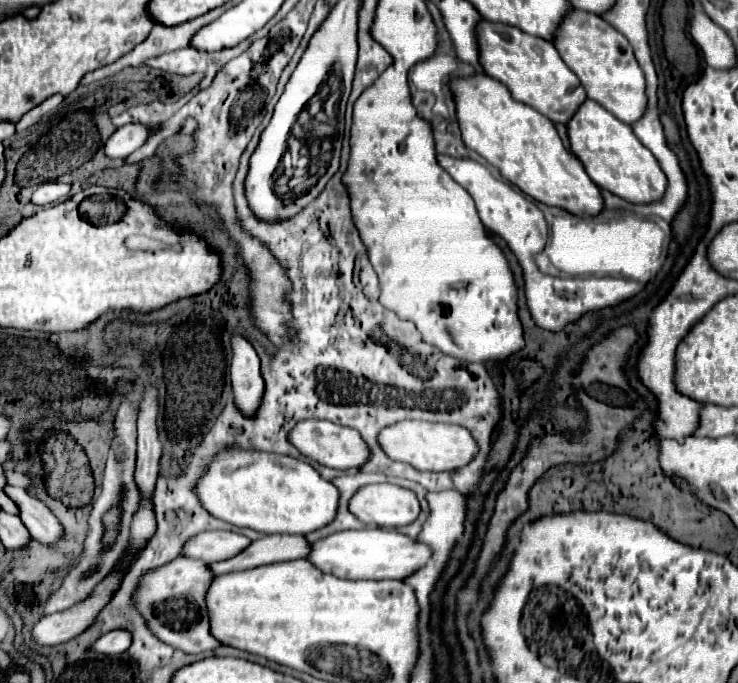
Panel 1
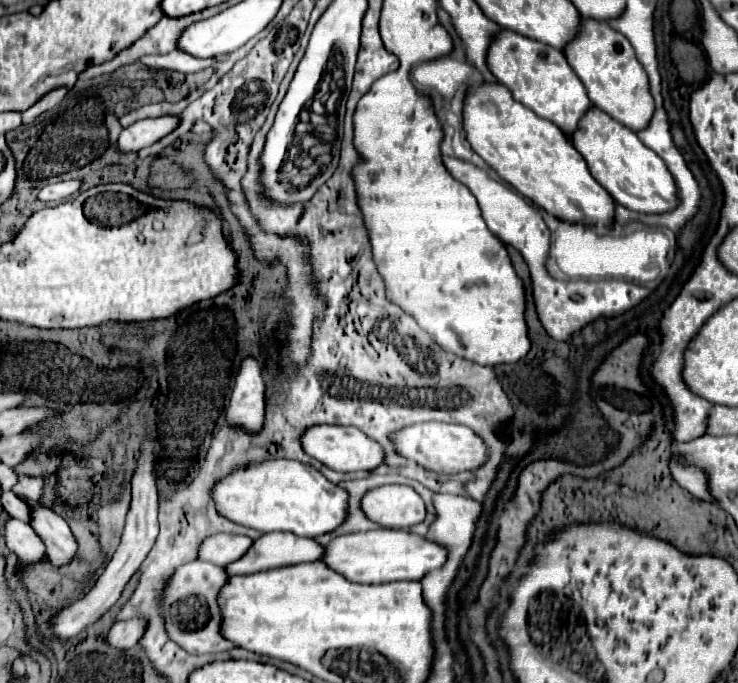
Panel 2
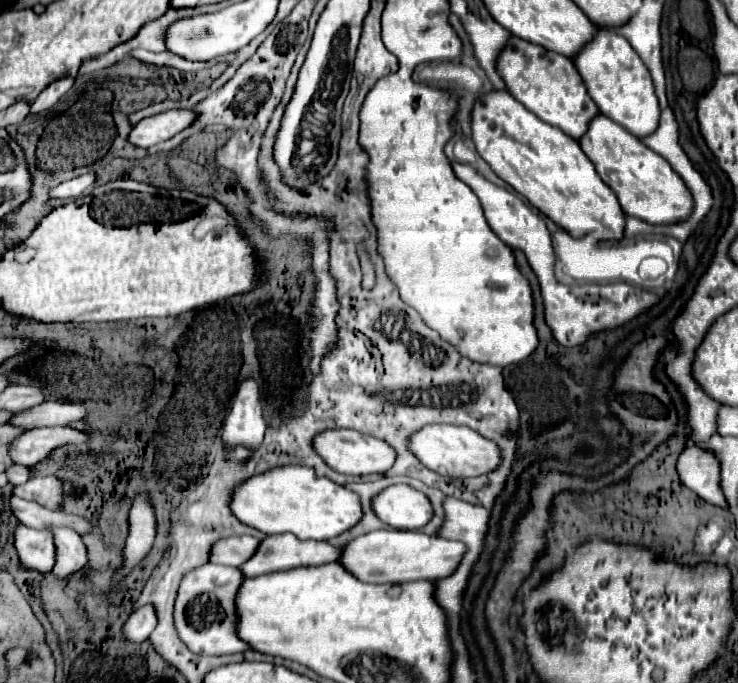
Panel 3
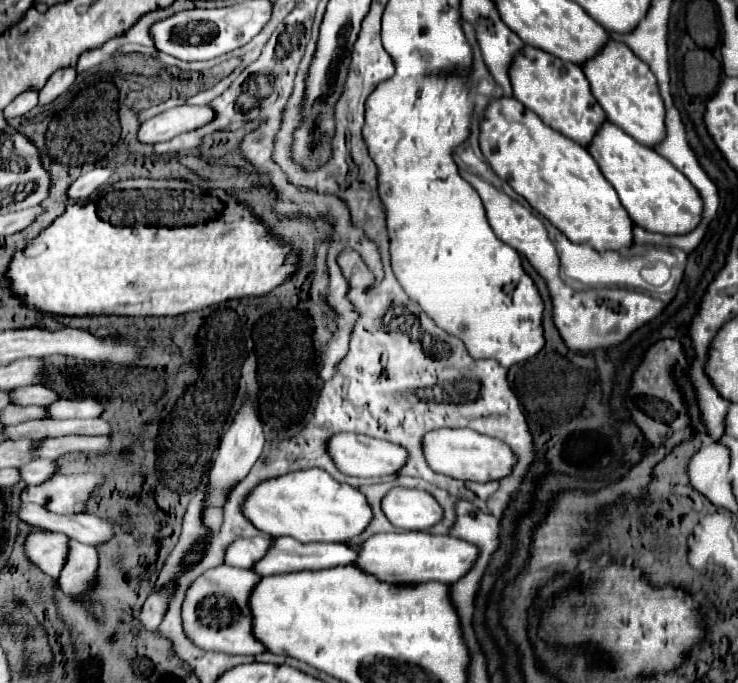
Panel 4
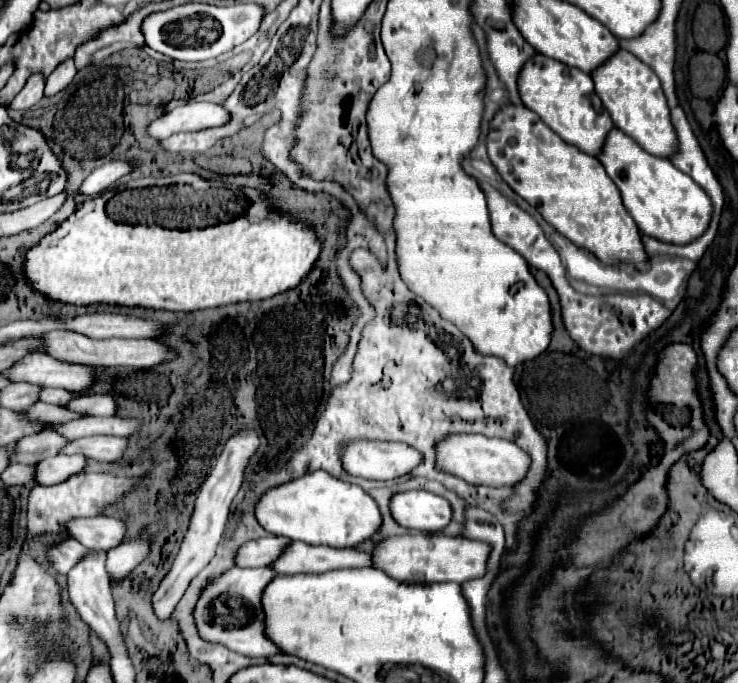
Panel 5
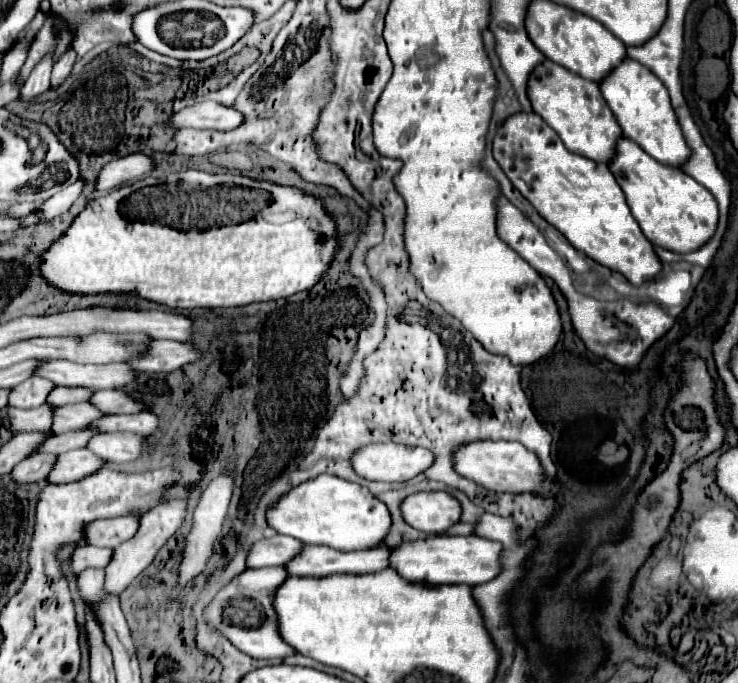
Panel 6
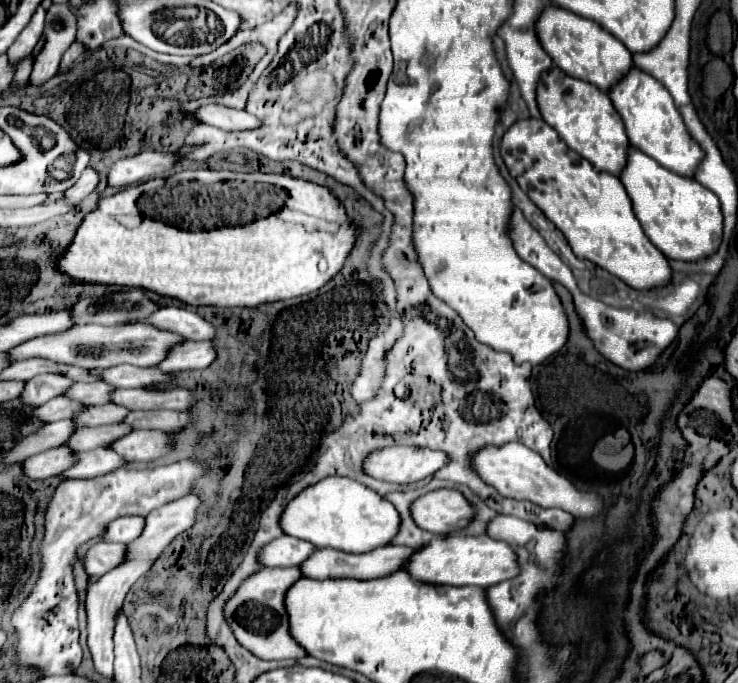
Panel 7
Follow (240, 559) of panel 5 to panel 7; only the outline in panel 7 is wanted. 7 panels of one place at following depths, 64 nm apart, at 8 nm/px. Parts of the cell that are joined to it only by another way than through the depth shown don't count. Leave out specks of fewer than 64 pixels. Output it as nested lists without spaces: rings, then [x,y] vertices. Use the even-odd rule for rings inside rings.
[[[280,536],[262,546],[258,554],[260,566],[296,566],[314,552],[314,546],[292,536]]]

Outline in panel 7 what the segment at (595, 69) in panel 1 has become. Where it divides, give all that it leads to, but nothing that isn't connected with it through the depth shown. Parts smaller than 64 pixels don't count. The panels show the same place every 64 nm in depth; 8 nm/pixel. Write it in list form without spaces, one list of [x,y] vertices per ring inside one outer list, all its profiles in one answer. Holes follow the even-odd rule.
[[[632,66],[624,80],[620,84],[614,84],[608,90],[608,98],[612,100],[616,112],[622,116],[622,122],[626,126],[626,136],[632,146],[640,148],[644,154],[654,158],[660,166],[680,174],[680,176],[692,176],[698,162],[702,160],[704,152],[702,148],[690,138],[686,132],[686,126],[682,122],[680,112],[676,110],[670,92],[652,76],[646,72],[640,72],[640,68]]]

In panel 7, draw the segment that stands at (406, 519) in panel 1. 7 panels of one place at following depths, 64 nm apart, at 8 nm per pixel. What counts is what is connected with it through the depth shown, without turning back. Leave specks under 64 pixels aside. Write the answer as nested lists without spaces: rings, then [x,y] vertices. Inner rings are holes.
[[[432,490],[412,502],[410,514],[422,530],[446,536],[468,526],[474,508],[458,490]]]

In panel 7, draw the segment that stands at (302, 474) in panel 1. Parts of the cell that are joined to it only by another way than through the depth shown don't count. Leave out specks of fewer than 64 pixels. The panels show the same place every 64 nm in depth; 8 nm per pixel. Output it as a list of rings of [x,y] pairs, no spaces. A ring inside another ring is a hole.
[[[328,476],[304,488],[280,514],[280,528],[284,534],[306,540],[318,548],[336,548],[342,552],[370,552],[378,546],[386,546],[396,536],[398,526],[400,516],[388,500],[364,484],[342,476]]]

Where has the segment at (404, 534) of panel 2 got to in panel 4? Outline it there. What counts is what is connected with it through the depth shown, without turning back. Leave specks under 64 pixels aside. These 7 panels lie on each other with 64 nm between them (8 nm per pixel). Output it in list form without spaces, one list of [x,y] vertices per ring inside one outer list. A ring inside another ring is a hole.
[[[384,532],[370,536],[356,552],[356,568],[392,584],[418,584],[418,582],[444,582],[460,580],[474,564],[478,548],[470,542],[452,536],[432,536],[426,532]]]

